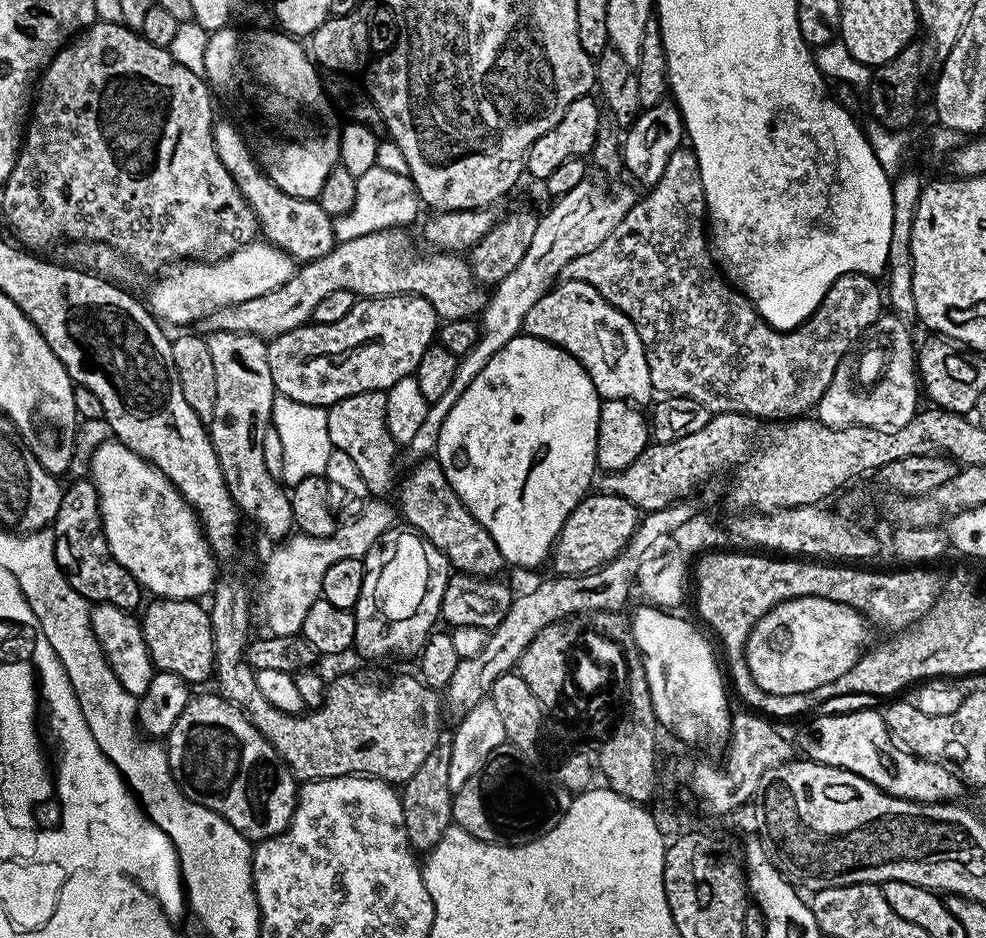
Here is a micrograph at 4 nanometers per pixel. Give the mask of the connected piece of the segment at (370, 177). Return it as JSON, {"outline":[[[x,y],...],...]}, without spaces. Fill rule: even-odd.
{"outline":[[[374,166],[356,179],[355,206],[344,216],[333,219],[337,243],[353,241],[363,234],[380,232],[382,229],[407,227],[420,210],[419,196],[410,176]]]}

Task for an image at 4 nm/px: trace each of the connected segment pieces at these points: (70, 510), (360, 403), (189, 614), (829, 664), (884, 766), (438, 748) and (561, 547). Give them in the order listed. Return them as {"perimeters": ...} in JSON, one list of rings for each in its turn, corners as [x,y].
{"perimeters":[[[[91,479],[76,480],[69,488],[67,485],[63,493],[54,521],[54,536],[57,541],[64,540],[64,552],[72,559],[72,572],[67,573],[72,589],[89,602],[113,604],[125,610],[139,609],[142,597],[140,583],[110,554],[110,546],[100,522],[96,489],[92,487]]],[[[387,391],[363,392],[342,398],[342,402],[327,409],[329,438],[333,449],[354,458],[354,466],[358,466],[358,474],[362,474],[362,482],[366,482],[372,494],[384,494],[391,486],[392,467],[396,464],[398,445],[386,422],[387,401]]],[[[156,598],[151,602],[153,604],[148,609],[143,609],[145,612],[140,620],[140,629],[146,638],[153,665],[161,672],[173,672],[192,686],[202,683],[203,680],[211,681],[216,658],[209,609],[195,600]]],[[[830,598],[787,600],[756,623],[745,646],[745,660],[762,690],[770,694],[806,694],[842,678],[860,660],[869,647],[867,623],[864,613],[842,602],[830,602]]],[[[872,708],[857,712],[836,712],[833,716],[813,715],[808,729],[800,736],[800,748],[805,757],[819,764],[850,770],[866,778],[874,786],[903,800],[917,800],[923,804],[943,804],[955,801],[966,791],[959,775],[947,763],[925,760],[901,746],[889,731],[885,713]]],[[[441,742],[430,750],[426,762],[414,770],[414,774],[404,785],[400,792],[400,805],[406,822],[408,843],[417,853],[427,854],[443,838],[444,833],[453,827],[452,798],[454,793],[450,788],[450,764],[452,745]]],[[[593,491],[578,502],[578,506],[566,518],[560,536],[552,546],[550,564],[561,576],[574,576],[582,572],[593,572],[608,564],[623,550],[634,530],[640,525],[641,509],[618,494]]]]}

